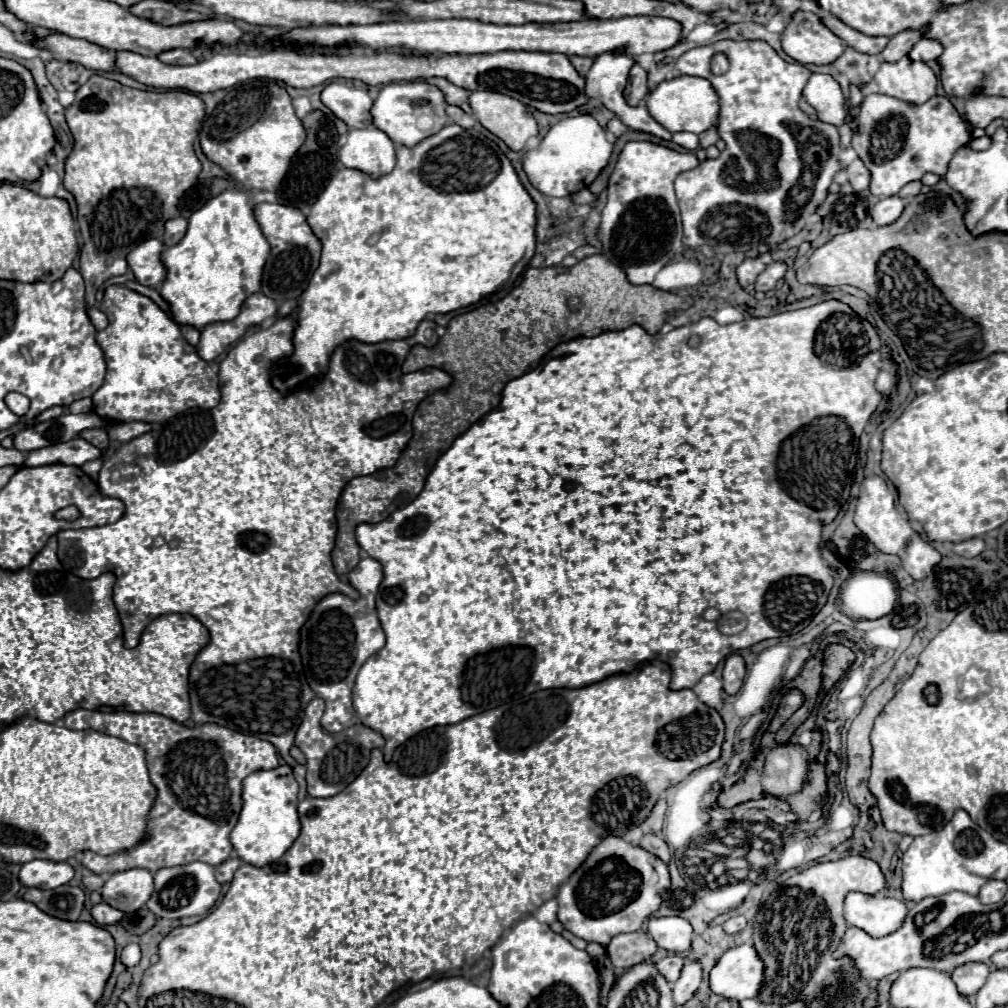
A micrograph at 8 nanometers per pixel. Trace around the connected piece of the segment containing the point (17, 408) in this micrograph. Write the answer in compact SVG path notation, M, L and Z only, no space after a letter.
M10 392L6 396L6 402L10 404L10 408L16 412L16 414L24 414L28 410L28 398L18 394L18 392Z

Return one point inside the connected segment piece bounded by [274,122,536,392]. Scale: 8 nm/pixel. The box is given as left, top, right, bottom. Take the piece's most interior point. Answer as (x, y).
(452, 223)

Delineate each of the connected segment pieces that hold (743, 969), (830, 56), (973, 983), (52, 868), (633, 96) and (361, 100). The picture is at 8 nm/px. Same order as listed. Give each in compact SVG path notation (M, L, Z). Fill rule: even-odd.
M742 944L730 948L710 972L712 992L728 1000L746 1000L758 998L764 984L766 966L756 952L754 944Z
M798 10L792 16L792 20L786 26L786 30L782 32L782 50L790 58L794 58L796 62L800 62L800 64L830 64L830 62L834 62L834 58L838 58L842 54L844 44L842 44L842 40L834 32L830 32L822 24L822 20L820 20L818 14Z
M968 962L968 964L958 966L950 976L958 992L962 996L970 996L970 994L976 994L984 986L988 974L990 974L990 968L984 962Z
M32 860L22 864L20 868L20 882L28 888L52 890L62 884L68 884L74 876L74 868L68 862L54 862L54 860Z
M634 64L634 68L630 70L630 78L628 84L624 88L624 98L630 106L638 106L648 94L648 86L646 86L646 72Z
M330 82L322 92L322 102L350 128L372 126L372 98L366 90L348 86L344 82Z

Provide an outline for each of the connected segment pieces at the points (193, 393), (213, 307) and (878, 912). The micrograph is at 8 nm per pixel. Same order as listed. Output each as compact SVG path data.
M108 286L100 302L100 310L108 316L108 328L96 334L96 344L104 352L106 376L104 384L92 394L94 412L110 422L166 422L188 408L214 408L220 398L216 372L198 356L196 348L186 342L180 326L158 308L148 296L126 286Z
M224 190L210 198L200 210L196 210L188 220L186 236L176 246L170 246L162 252L162 262L166 264L168 274L160 286L160 294L170 304L172 316L178 324L190 324L202 330L212 322L234 320L240 314L242 302L260 290L262 270L268 254L270 244L256 222L254 206L248 204L248 194L244 190Z
M850 892L844 900L844 918L850 926L866 930L866 934L880 938L892 934L902 926L906 918L906 904L896 898L870 896L862 892Z

